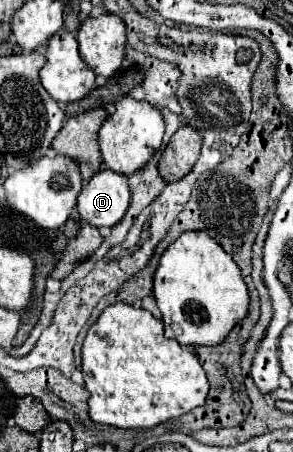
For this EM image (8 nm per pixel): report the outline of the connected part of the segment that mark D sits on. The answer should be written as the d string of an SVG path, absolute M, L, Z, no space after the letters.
M103 168L81 188L77 196L77 212L83 224L111 228L123 218L129 198L127 176Z

